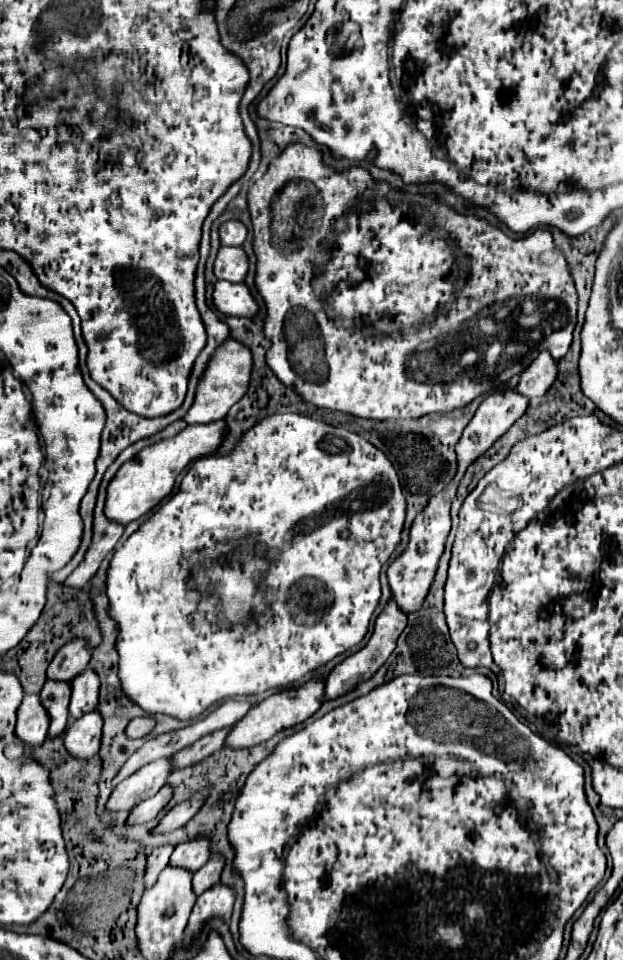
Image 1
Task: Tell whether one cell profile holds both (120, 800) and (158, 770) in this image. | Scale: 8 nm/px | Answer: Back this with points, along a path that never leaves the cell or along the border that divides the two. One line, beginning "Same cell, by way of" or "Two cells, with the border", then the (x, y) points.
Same cell, by way of (138, 783)

